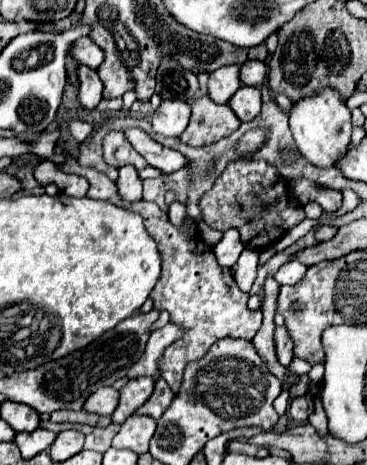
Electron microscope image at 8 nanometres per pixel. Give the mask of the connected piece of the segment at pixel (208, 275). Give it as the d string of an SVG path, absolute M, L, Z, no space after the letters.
M81 167L79 175L83 175L91 183L87 197L111 201L129 211L137 211L143 217L143 225L145 225L147 233L157 243L157 249L161 255L161 277L151 291L151 299L155 301L155 309L169 311L171 321L185 327L183 337L179 341L175 341L173 345L169 345L169 349L165 349L165 353L159 361L159 369L161 369L161 377L167 381L167 385L173 389L173 393L179 393L185 367L193 361L203 359L205 353L213 347L213 343L221 337L231 335L231 337L245 337L251 341L261 327L261 311L259 309L251 311L247 307L249 295L237 287L237 283L229 271L225 271L223 267L217 265L213 251L199 237L199 233L195 233L195 231L187 233L183 229L177 229L175 225L169 223L167 213L163 213L151 201L141 199L141 201L131 203L131 201L121 199L115 183L109 181L109 177L105 177L99 171Z

